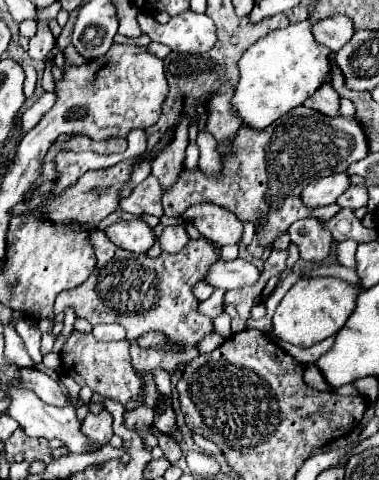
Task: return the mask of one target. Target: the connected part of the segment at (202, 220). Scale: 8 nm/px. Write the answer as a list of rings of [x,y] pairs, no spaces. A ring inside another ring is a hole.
[[[195,204],[187,212],[183,212],[183,220],[193,224],[207,240],[217,244],[225,244],[225,240],[241,240],[239,238],[239,224],[241,222],[227,222],[235,216],[225,216],[227,210],[215,204]],[[235,228],[235,230],[231,230]],[[229,232],[229,234],[227,234]]]

